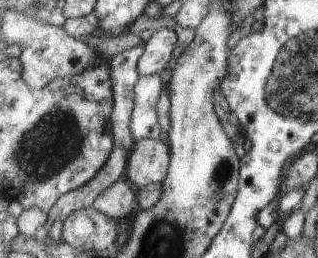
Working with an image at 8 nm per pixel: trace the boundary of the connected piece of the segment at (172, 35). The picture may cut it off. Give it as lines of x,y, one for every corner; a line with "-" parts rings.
161,28
154,31
145,44
144,54
140,57
137,69
141,76
159,75
166,70
168,62
174,58
172,52
176,48
176,32

